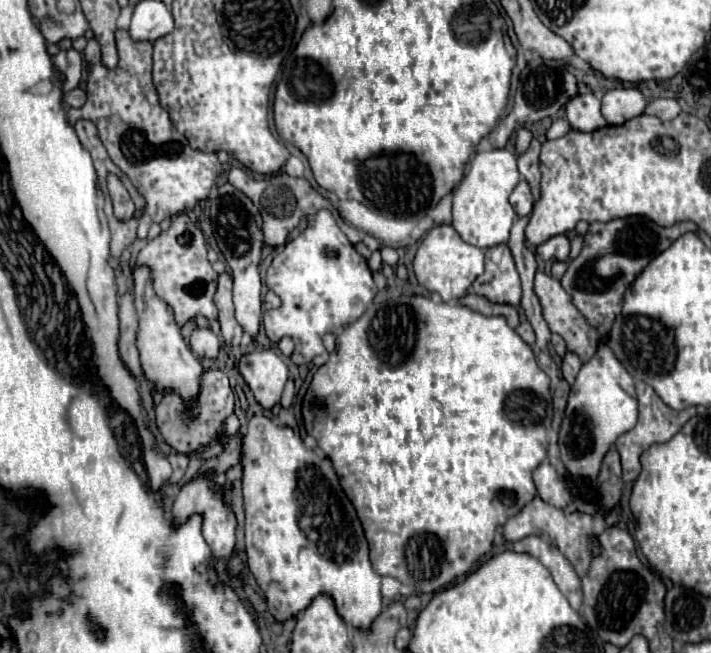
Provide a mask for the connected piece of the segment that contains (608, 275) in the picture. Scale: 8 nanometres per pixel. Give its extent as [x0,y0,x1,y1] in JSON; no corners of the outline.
[561,216,695,336]

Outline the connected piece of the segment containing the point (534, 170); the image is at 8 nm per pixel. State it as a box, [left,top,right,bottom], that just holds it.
[517,140,541,198]

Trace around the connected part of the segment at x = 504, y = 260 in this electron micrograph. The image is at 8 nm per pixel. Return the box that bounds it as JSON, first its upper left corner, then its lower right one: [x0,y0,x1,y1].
[473,244,521,306]

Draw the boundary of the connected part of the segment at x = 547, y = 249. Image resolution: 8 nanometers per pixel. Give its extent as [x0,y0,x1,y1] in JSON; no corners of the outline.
[537,234,571,262]

